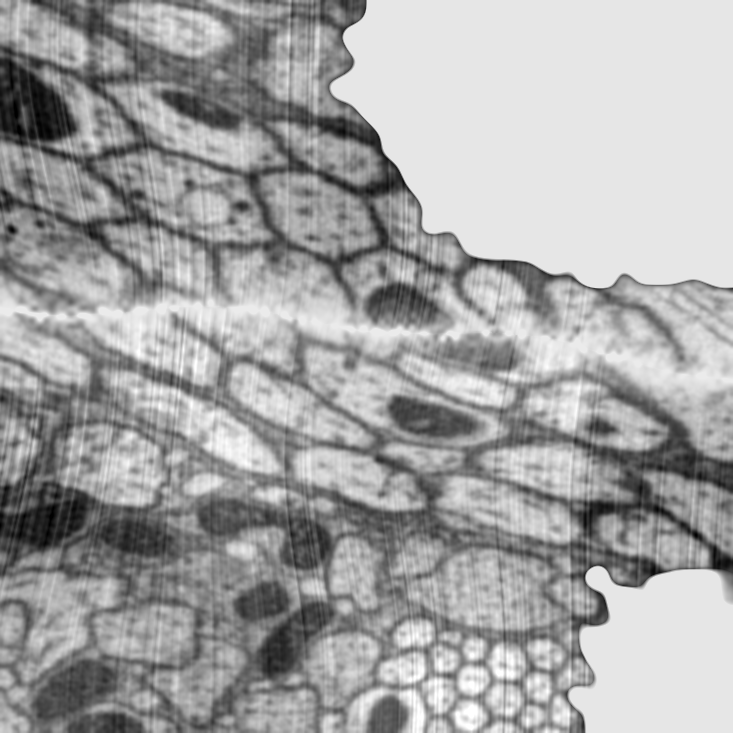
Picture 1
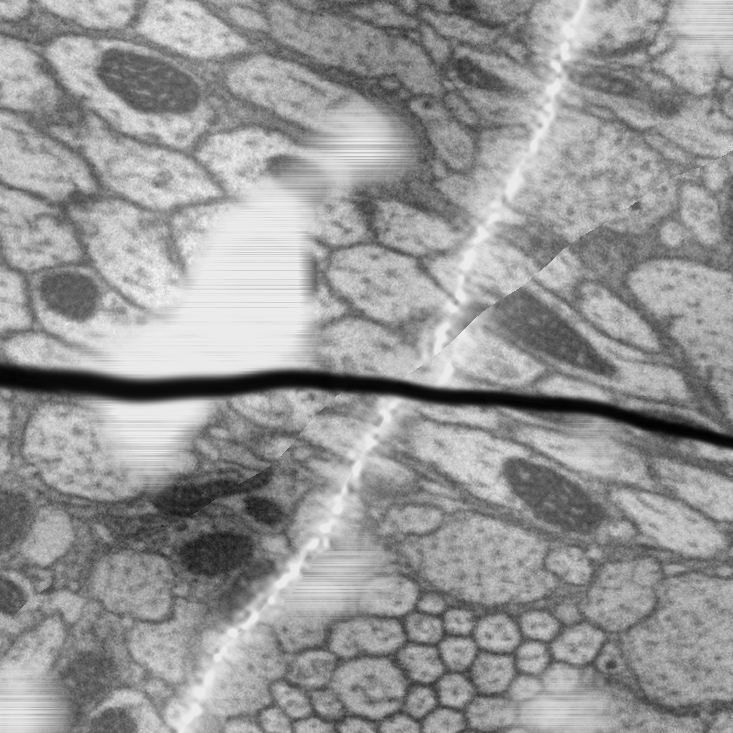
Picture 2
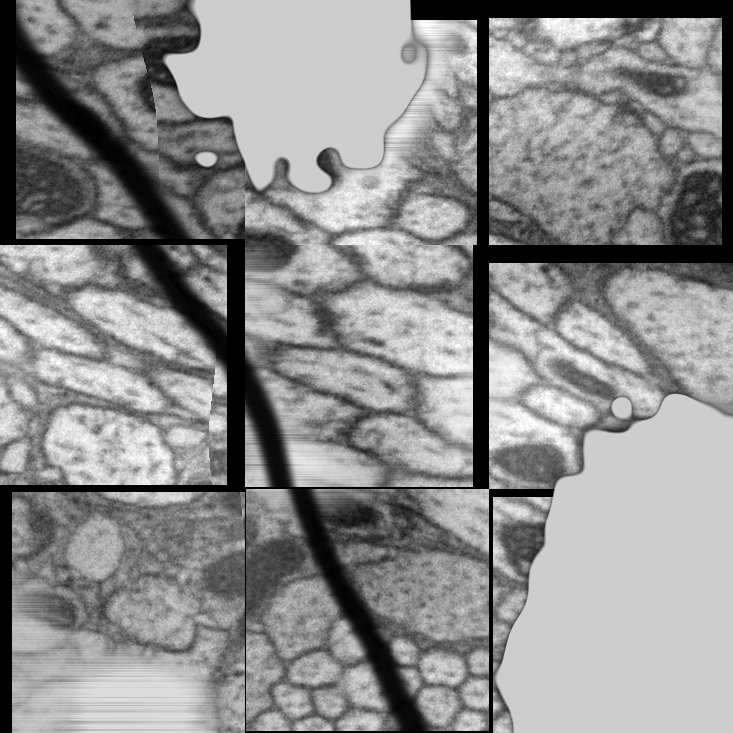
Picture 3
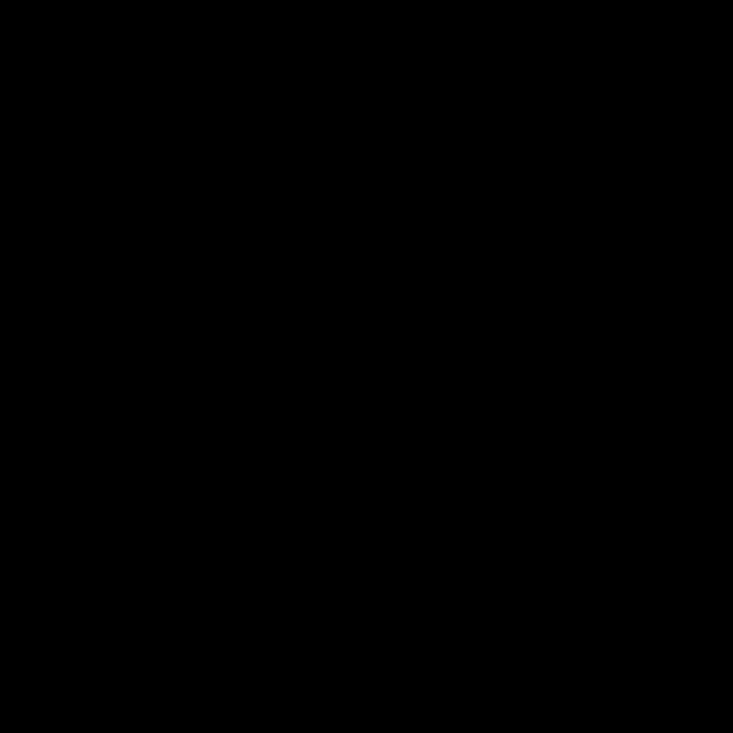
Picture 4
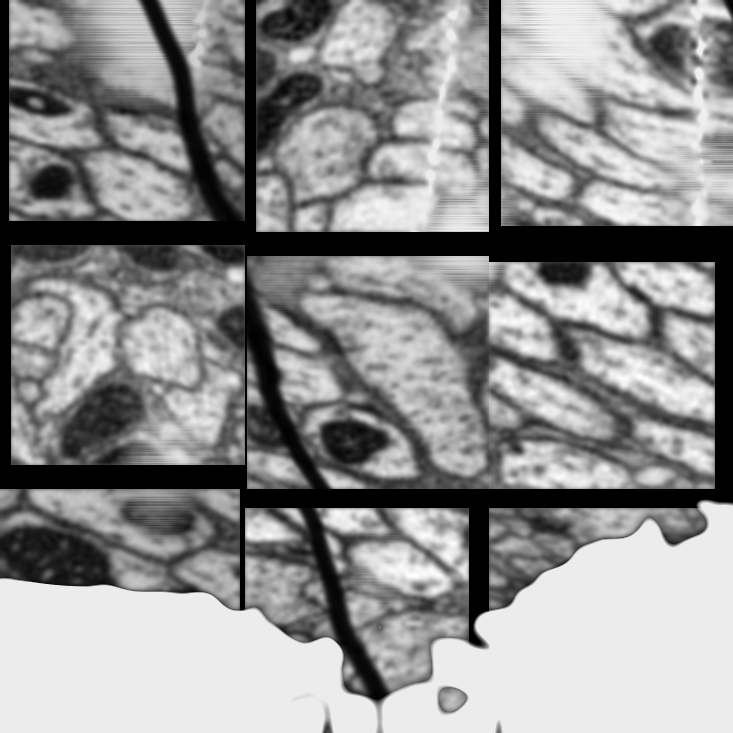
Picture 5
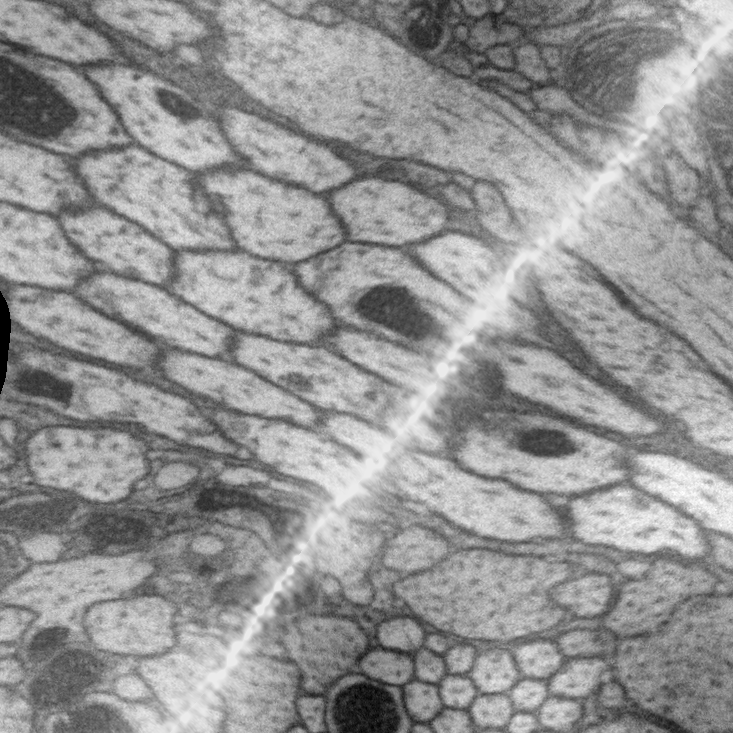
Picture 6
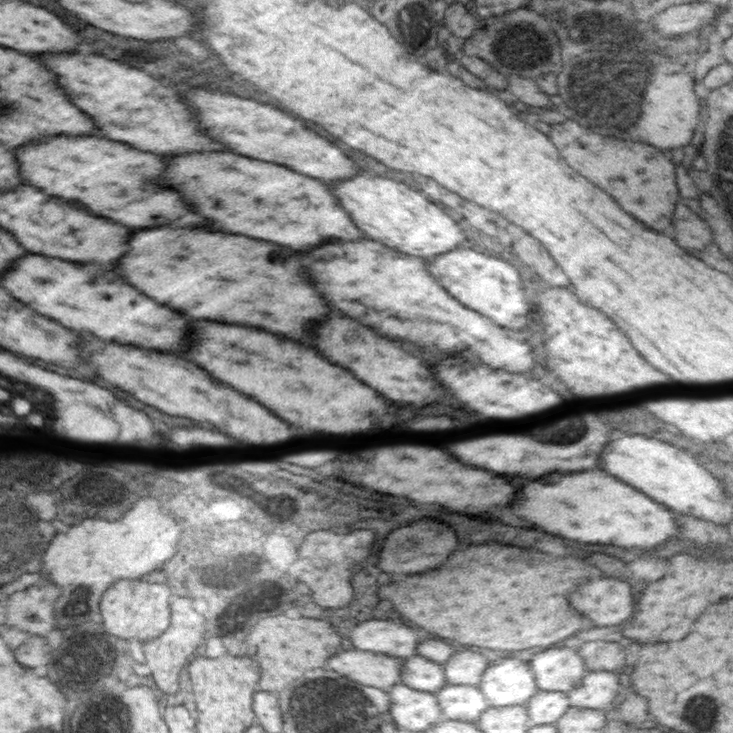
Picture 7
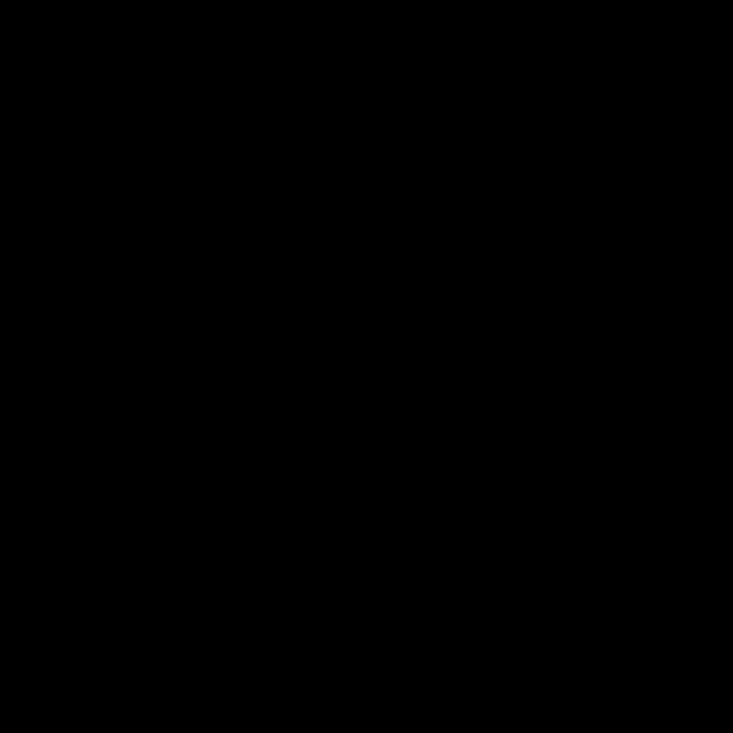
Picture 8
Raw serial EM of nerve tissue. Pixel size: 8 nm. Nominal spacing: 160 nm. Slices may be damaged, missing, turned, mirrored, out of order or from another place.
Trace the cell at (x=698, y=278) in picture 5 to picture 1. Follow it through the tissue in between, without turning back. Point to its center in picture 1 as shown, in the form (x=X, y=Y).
(x=157, y=252)

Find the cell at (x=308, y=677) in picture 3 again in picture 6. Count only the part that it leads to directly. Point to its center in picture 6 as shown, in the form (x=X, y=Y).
(x=312, y=710)

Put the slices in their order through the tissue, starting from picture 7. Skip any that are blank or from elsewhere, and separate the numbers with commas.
7, 6, 1, 5, 2, 3

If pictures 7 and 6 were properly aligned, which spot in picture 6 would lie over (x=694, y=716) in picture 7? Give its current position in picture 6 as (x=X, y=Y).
(x=676, y=702)

